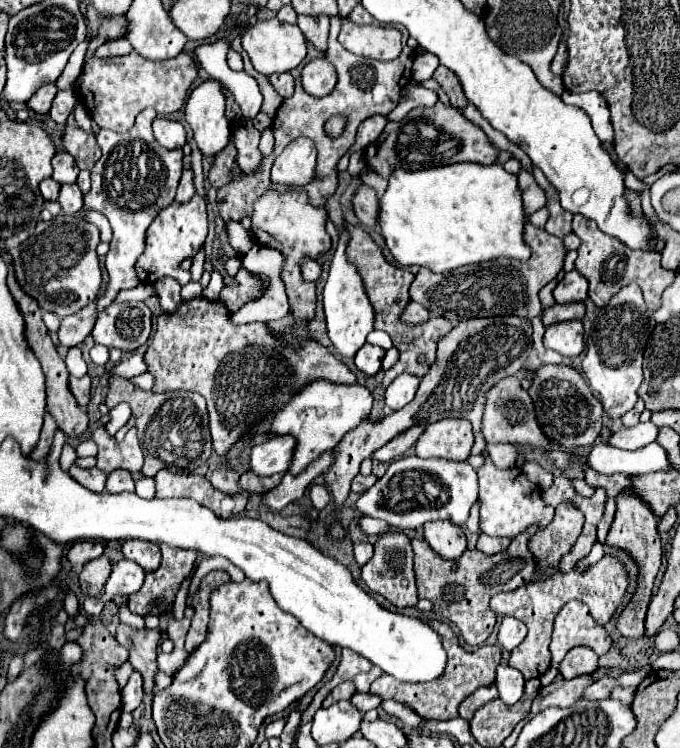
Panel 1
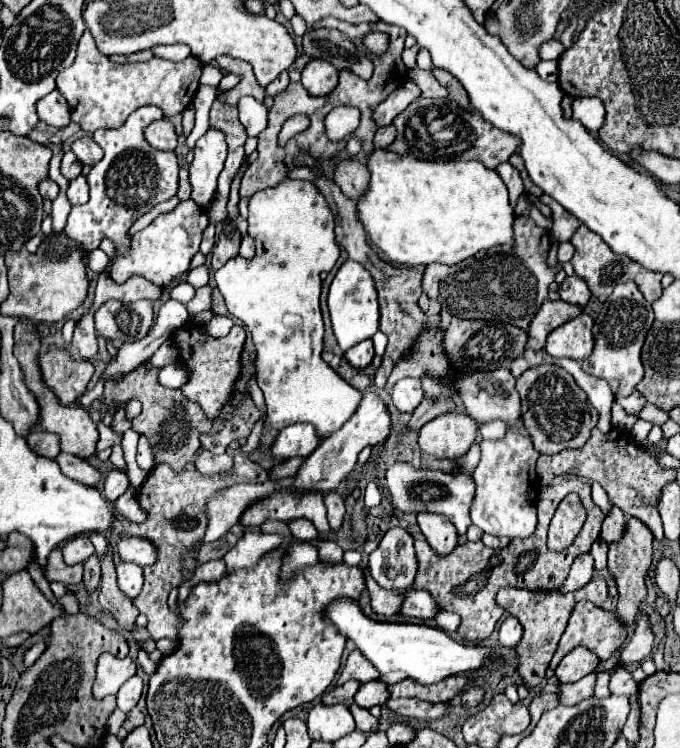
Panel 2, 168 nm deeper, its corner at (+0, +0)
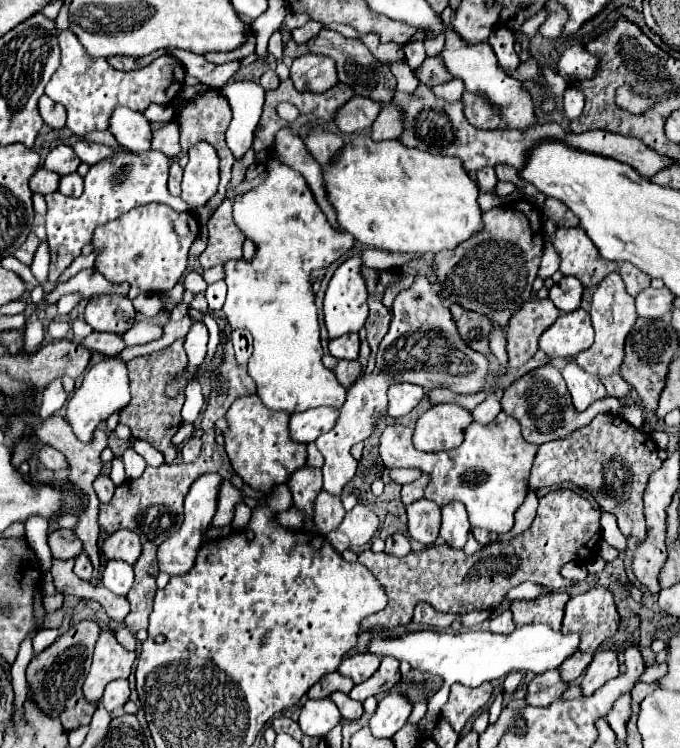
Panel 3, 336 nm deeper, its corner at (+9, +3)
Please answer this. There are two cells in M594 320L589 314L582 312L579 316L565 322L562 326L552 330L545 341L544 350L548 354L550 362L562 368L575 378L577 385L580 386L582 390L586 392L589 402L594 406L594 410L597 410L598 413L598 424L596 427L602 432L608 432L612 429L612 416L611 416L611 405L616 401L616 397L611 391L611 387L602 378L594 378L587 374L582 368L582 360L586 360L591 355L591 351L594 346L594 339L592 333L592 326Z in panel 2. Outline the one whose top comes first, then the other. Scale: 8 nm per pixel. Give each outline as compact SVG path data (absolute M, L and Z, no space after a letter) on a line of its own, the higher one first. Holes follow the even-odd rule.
M582 312L579 316L552 330L545 341L548 358L571 358L582 363L591 355L594 346L594 320Z
M550 358L550 362L569 372L575 378L577 385L586 392L594 410L597 410L598 424L596 427L602 432L610 431L612 429L611 405L616 401L616 397L606 380L590 376L583 370L582 363L571 358Z

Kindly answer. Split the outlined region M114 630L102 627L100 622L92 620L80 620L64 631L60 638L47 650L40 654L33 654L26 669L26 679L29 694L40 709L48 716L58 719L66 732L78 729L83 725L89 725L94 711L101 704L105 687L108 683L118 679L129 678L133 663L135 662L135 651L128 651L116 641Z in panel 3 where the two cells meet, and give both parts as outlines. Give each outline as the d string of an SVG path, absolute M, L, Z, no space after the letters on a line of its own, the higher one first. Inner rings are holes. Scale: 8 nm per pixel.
M80 620L64 631L60 638L47 650L33 654L26 669L29 694L40 709L48 716L58 719L66 732L89 725L97 706L84 699L83 684L91 669L95 643L97 642L100 622Z
M101 627L95 643L91 669L83 684L84 699L93 706L99 706L105 687L118 679L129 678L135 651L128 651L116 641L114 630Z

